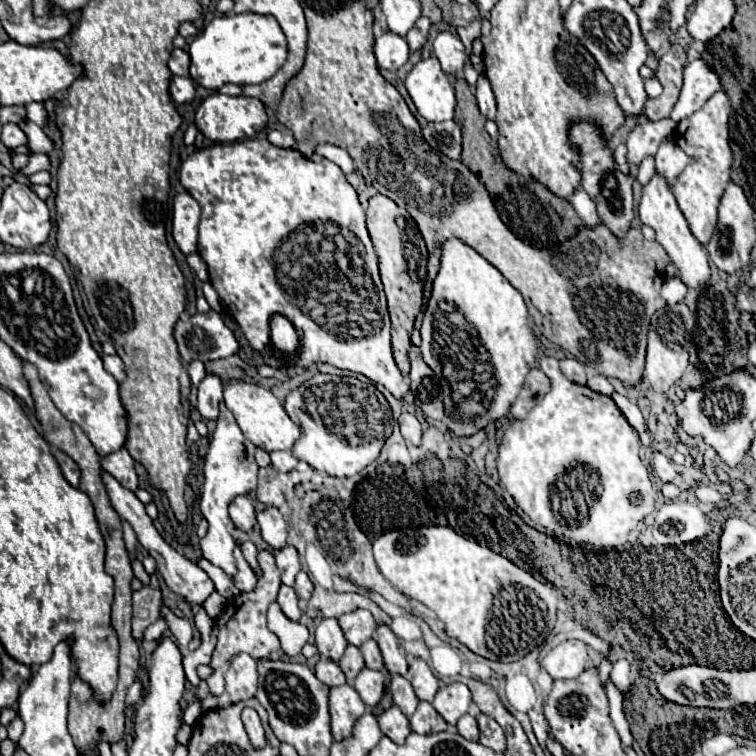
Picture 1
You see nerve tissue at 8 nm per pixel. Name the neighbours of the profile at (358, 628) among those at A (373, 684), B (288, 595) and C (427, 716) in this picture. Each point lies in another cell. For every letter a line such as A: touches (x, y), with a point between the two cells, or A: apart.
A: apart
B: apart
C: apart

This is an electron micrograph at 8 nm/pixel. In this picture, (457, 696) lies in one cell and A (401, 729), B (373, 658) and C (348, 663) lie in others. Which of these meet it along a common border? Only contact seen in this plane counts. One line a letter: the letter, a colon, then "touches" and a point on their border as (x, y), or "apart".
A: apart
B: apart
C: apart

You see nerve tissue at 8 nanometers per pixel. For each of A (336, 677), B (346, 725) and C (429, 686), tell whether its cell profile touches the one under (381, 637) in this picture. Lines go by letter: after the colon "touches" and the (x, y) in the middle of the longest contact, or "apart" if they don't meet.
A: apart
B: apart
C: touches (407, 665)

